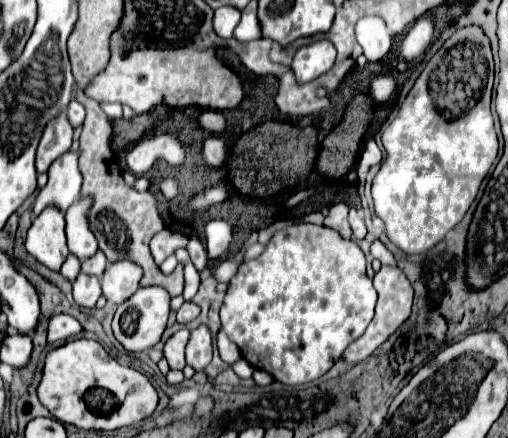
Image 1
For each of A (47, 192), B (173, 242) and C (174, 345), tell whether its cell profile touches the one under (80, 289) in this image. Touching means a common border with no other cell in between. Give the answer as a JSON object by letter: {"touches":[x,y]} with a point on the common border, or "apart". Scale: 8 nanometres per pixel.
{"A":"apart","B":"apart","C":"apart"}

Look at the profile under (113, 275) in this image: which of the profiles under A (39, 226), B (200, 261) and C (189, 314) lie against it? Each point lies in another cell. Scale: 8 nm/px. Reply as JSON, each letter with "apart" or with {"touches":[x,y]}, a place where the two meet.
{"A":"apart","B":"apart","C":"apart"}

